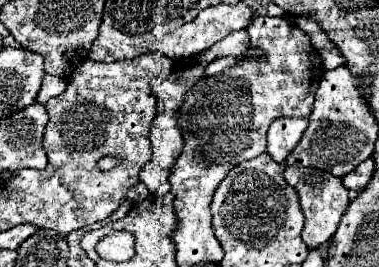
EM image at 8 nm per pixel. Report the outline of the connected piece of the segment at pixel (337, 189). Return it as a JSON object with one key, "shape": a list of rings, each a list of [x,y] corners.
{"shape":[[[287,166],[285,168],[285,180],[297,190],[301,200],[301,210],[305,214],[305,228],[303,228],[303,242],[309,248],[319,248],[325,244],[337,230],[337,224],[347,210],[349,204],[349,192],[341,184],[341,178],[335,178],[333,174],[317,168],[299,168],[299,166]]]}

